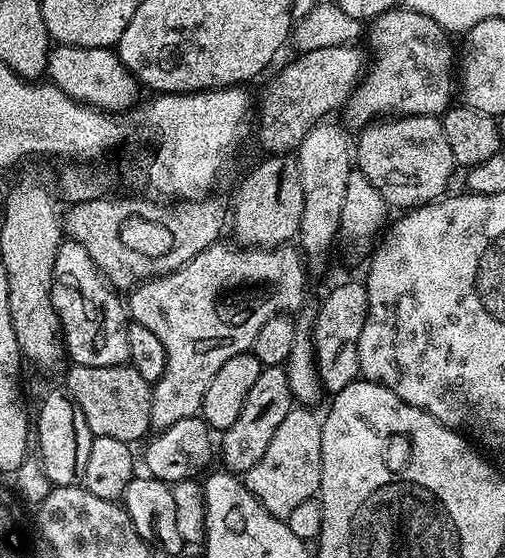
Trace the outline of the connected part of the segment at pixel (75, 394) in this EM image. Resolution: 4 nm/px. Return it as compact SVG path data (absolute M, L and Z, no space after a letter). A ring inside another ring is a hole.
M130 364L122 366L76 366L70 367L65 389L71 399L81 408L92 435L100 438L109 436L135 444L138 438L146 439L151 430L152 383L141 377ZM147 434L147 435L146 435Z

